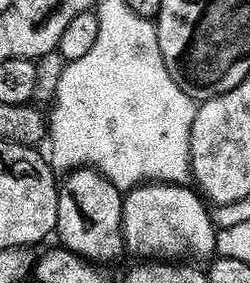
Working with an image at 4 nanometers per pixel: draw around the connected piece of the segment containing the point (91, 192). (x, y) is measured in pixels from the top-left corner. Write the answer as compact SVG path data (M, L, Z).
M80 168L70 171L66 175L67 179L62 179L59 187L59 229L57 238L60 238L62 245L66 249L72 250L74 254L80 254L83 258L92 261L107 263L109 258L115 258L119 253L124 253L124 226L123 226L123 207L125 194L124 191L115 187L111 179L99 173L94 168Z

